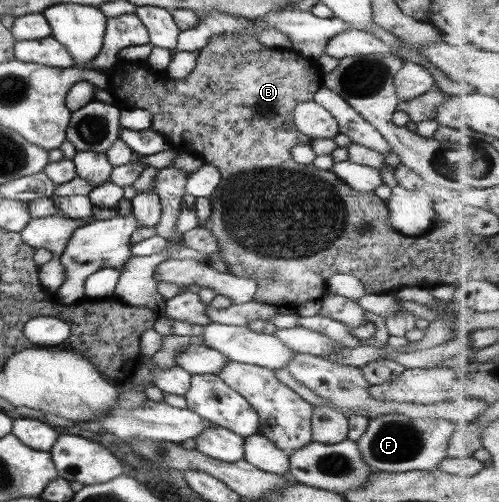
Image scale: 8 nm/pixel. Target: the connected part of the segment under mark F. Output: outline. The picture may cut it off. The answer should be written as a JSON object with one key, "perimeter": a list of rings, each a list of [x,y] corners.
{"perimeter":[[[381,414],[369,420],[363,436],[357,441],[361,458],[374,471],[407,472],[437,471],[439,462],[447,457],[447,447],[461,422],[443,418],[407,418],[403,414]]]}

